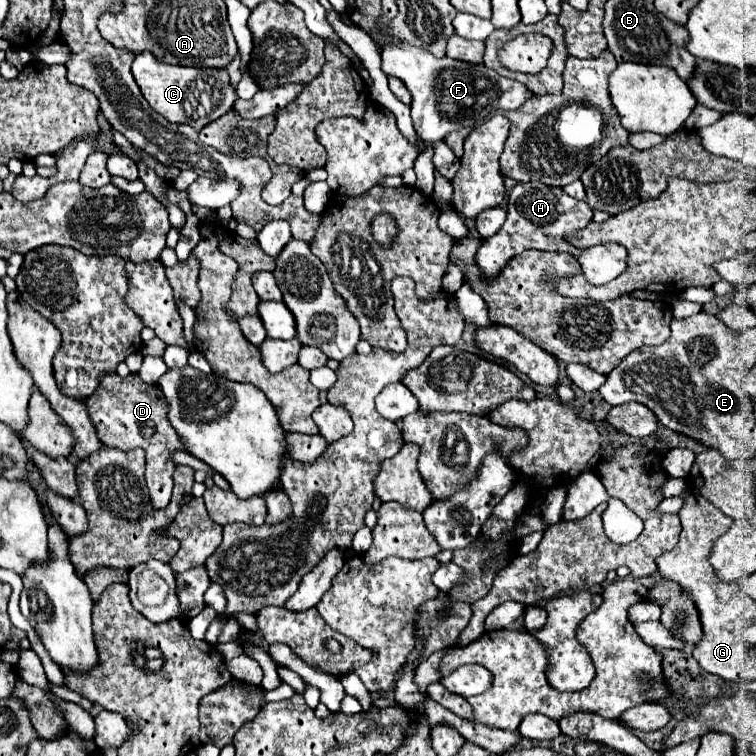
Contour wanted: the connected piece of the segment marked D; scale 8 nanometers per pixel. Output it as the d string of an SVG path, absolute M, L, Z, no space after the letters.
M117 373L103 375L97 391L87 399L87 409L91 415L93 425L97 427L97 435L101 441L105 441L107 447L115 447L122 451L130 451L135 447L145 449L147 453L147 469L153 471L149 477L159 479L161 483L149 483L149 497L151 505L155 509L165 509L171 499L173 489L173 469L175 463L169 459L169 455L175 449L181 449L181 441L177 439L177 433L173 427L169 427L167 421L167 403L161 395L161 389L157 385L147 385L139 379L139 375L131 373L127 377L119 377Z

